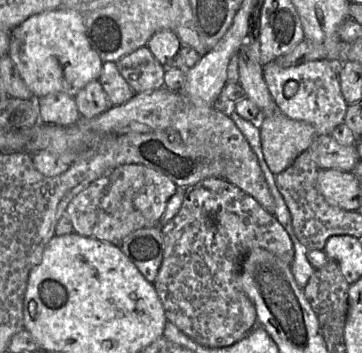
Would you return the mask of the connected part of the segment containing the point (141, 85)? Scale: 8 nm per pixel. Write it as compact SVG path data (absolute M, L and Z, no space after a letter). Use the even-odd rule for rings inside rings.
M147 45L123 56L116 64L136 94L165 87L165 67L153 56Z

